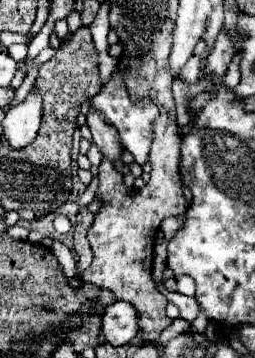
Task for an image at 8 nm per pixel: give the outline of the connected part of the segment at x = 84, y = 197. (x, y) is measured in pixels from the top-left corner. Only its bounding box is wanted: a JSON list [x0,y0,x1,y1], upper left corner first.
[77,178,99,210]

